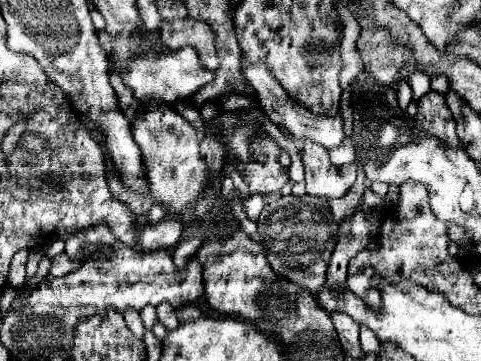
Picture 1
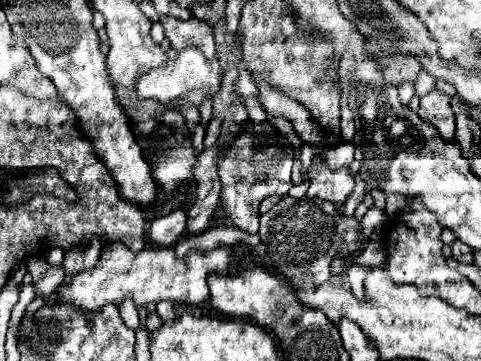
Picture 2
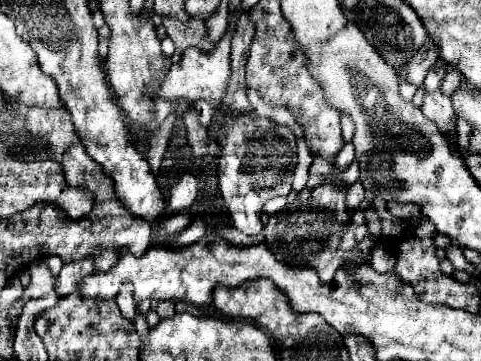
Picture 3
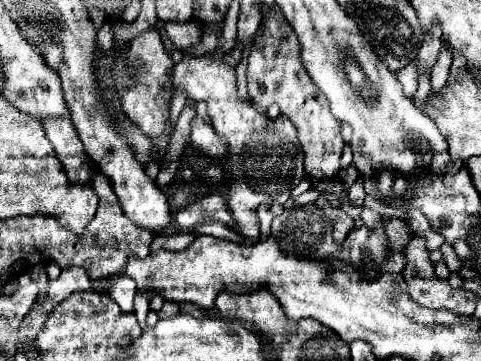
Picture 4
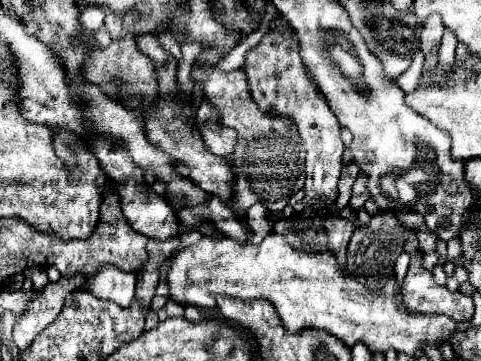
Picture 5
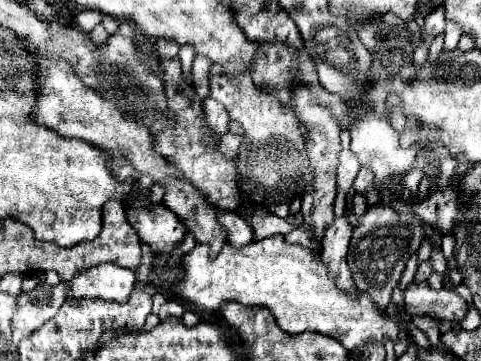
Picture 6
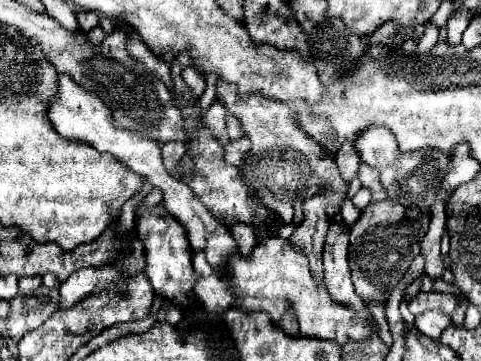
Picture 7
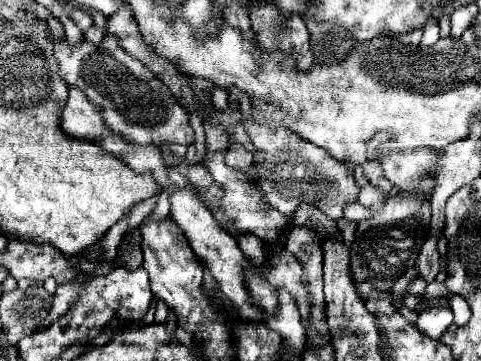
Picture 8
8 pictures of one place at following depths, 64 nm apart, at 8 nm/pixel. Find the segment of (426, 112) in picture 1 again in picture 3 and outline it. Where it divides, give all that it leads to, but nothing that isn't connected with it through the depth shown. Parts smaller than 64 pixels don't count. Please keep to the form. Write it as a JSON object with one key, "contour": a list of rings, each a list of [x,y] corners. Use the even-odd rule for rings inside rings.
{"contour":[[[440,90],[426,94],[420,110],[422,110],[422,114],[424,114],[428,120],[436,122],[436,126],[442,128],[442,132],[452,130],[452,126],[454,126],[452,100],[450,100],[448,96],[444,96]]]}

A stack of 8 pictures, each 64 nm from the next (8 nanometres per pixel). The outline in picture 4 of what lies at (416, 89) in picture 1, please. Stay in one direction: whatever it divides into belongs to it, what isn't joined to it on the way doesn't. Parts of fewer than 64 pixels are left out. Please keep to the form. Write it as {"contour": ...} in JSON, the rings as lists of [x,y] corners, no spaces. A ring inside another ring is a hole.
{"contour":[[[442,50],[440,56],[438,56],[438,62],[434,64],[434,68],[430,72],[432,92],[438,92],[440,88],[444,88],[446,78],[448,78],[448,70],[450,70],[450,64],[452,64],[452,56],[448,56],[448,52]]]}

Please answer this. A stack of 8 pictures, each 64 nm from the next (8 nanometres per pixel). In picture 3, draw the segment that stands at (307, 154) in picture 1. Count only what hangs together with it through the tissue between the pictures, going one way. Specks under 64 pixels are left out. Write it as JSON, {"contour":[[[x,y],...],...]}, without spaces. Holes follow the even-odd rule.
{"contour":[[[332,182],[320,184],[310,194],[312,208],[330,208],[330,210],[336,210],[338,220],[343,224],[348,223],[351,217],[343,217],[348,210],[348,207],[344,204],[344,198],[346,198],[344,190],[346,188],[348,186],[344,182],[340,182],[340,184],[332,184]]]}

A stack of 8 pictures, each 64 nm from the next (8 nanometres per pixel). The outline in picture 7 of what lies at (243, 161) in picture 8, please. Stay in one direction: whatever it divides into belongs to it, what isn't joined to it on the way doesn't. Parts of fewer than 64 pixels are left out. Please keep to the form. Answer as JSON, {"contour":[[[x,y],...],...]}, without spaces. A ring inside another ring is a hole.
{"contour":[[[242,136],[242,138],[238,138],[238,140],[228,140],[228,142],[224,144],[224,160],[226,160],[228,164],[238,166],[238,164],[242,164],[244,154],[246,154],[248,150],[250,150],[250,140],[248,140],[246,136]]]}

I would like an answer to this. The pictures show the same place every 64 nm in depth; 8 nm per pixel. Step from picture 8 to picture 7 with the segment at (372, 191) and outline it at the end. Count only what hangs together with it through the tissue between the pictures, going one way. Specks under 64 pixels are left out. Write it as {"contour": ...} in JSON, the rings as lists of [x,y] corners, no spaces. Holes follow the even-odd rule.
{"contour":[[[361,188],[351,200],[353,204],[362,211],[371,203],[371,192],[366,188]]]}

